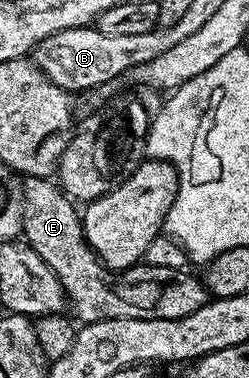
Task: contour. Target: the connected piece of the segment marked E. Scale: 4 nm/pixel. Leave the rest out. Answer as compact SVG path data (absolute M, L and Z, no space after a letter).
M30 180L24 186L24 217L22 234L26 245L31 246L56 272L60 284L66 290L69 309L74 309L73 317L79 323L99 322L100 320L116 320L117 318L163 318L176 320L184 316L192 316L196 308L204 308L208 301L206 283L201 277L189 274L189 269L173 270L163 266L147 266L139 264L117 272L110 269L98 253L86 243L82 231L82 220L79 211L74 211L75 203L64 193L61 185L54 180Z

